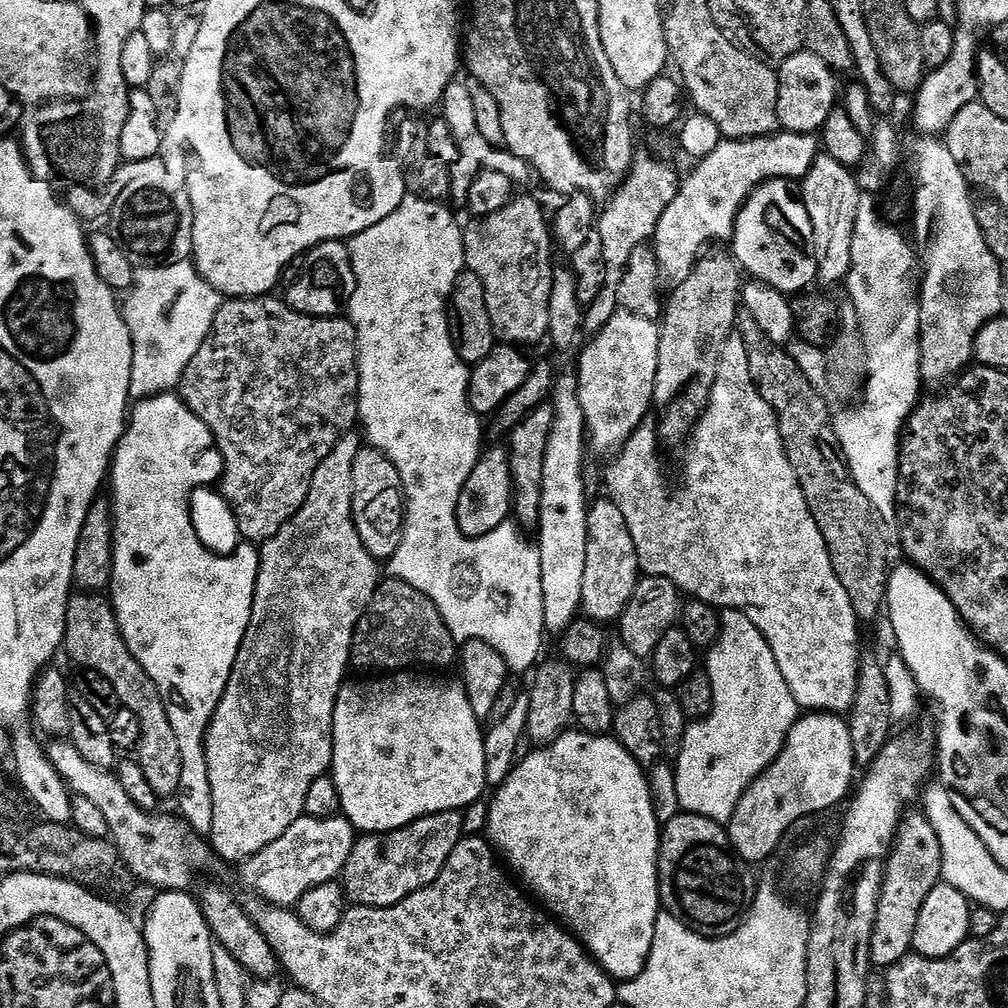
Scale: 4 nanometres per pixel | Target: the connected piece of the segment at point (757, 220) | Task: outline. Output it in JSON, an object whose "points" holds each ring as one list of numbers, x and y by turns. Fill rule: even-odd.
{"points":[[767,180,757,188,744,204,743,210,736,219,736,231,730,241,734,259,745,273,748,272,753,281,768,284,785,294,800,294,817,283,816,260,814,250,814,231,810,222,810,214,806,214,806,206,800,199,799,187,790,180]]}

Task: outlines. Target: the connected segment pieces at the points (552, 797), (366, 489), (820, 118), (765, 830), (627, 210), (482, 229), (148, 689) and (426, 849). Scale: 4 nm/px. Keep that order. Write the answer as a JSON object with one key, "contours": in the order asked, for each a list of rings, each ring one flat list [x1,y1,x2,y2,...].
{"contours":[[[583,730,566,731,552,743,537,747,532,751,536,752,530,753,524,761,521,759,513,767,512,773,506,777,504,783,495,789,496,797,491,797,488,806,487,839,490,841,493,849,502,857,503,863,513,873,516,871,520,875,521,882,519,881,519,883,529,893,536,892,537,897,535,896,535,899,587,948,589,956,613,980,623,982,638,978,638,974,642,974,642,970,650,958,650,950,654,946,654,926,662,911,660,875,658,874,662,824,652,805,645,769,621,746,619,740,608,734,593,734]],[[371,446,361,447,358,458,354,458,354,490,352,491,352,521,356,523,358,534,366,546,369,554,378,562,391,561,392,555,398,550,398,546,404,537,404,518,406,515,406,501,404,498,404,487,402,478,386,458,386,454,380,449]],[[807,50,795,52,790,58,779,61,778,118,785,132,819,133,830,114,838,107,837,73,833,72,818,54]],[[809,711,801,715,778,758,744,791,734,814,726,821,734,850,747,864,759,866,775,854,784,835,804,815,816,816,843,805,853,791,856,775,854,742,850,742,847,719,835,712]],[[640,152,632,160,632,169,627,169,623,184,603,205,598,216,598,231,602,238,602,258,606,266,606,274,602,290,598,290,598,298,594,298,594,302,583,309,582,328,585,333,599,332,608,319,618,311,618,286,622,286,622,278,630,262,630,254,634,254,634,250,645,247,655,237,658,222,662,222,662,214,666,214,666,206,674,202,680,189,681,179,681,173,678,174,670,165,663,164,658,157,651,156,648,152]],[[519,196,464,228,464,263,478,274,485,287,486,307,497,341,529,346,548,336,554,237,549,217,544,217,539,202]],[[88,590,79,594,73,595,68,601,63,651,68,651,69,658,81,669,92,668,104,675,120,696,121,705,138,714,138,722,142,726,138,749,141,770,160,798,175,797,182,778,182,750,178,750,178,738,174,738,174,730,170,726,160,691,154,686,150,674,142,670,134,654,130,654,120,633,111,599,107,595,93,594]],[[459,811,430,814,410,822,405,828,361,835,352,847,352,853,342,873,345,897,361,908,389,908,402,902,410,894,429,888,434,883,438,874,442,874,454,846,458,846,463,836,464,817]]]}

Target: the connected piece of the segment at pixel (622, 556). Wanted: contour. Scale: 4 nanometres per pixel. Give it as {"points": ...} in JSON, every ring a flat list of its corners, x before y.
{"points":[[611,498,604,500,593,499,588,509,588,541,586,542,586,578,582,578,582,608,589,620,605,622,604,620,619,621,630,598,636,589,637,580,642,573,638,554,634,550,634,538,630,538,630,530,626,526,626,518,622,518,622,510,618,510]]}

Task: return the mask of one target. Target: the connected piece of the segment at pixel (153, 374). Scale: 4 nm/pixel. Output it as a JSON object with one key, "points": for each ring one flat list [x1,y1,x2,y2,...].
{"points":[[191,259,176,260,173,264,160,264,157,268,136,268,136,277,127,293,122,315,130,330,130,338,134,346,134,366,130,374,130,393,133,397,143,398,168,394,179,385,186,366,190,366,190,358,198,354,202,342,210,334,214,318,222,303,222,294,206,278,200,276,195,263]]}

